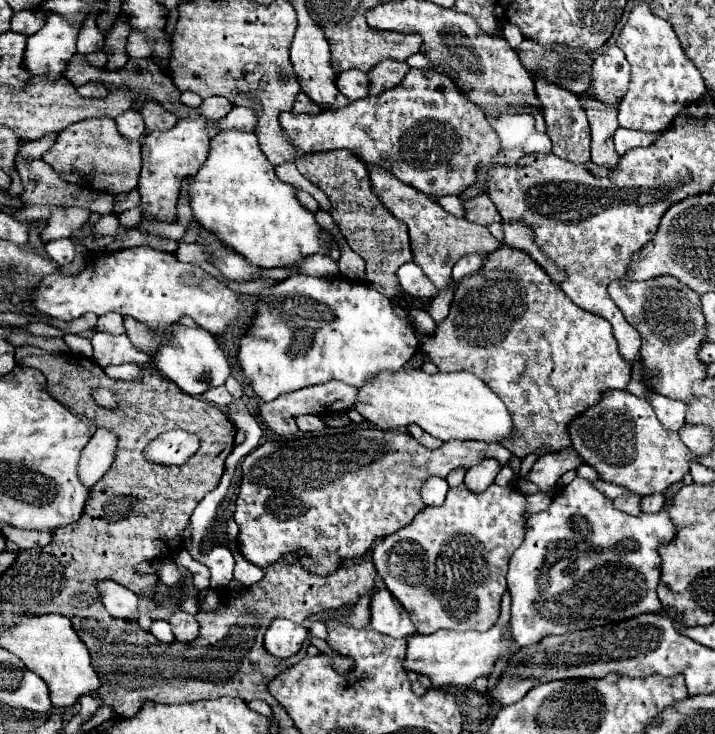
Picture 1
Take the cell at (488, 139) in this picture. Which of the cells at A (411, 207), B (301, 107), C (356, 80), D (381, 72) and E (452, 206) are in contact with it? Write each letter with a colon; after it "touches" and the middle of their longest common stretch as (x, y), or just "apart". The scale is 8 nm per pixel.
A: touches (399, 179)
B: touches (307, 113)
C: touches (359, 99)
D: touches (393, 86)
E: touches (449, 194)

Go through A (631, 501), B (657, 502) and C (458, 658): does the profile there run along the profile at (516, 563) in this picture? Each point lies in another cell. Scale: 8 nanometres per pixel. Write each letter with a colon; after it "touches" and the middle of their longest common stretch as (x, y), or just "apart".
A: touches (624, 511)
B: touches (654, 513)
C: touches (511, 605)

